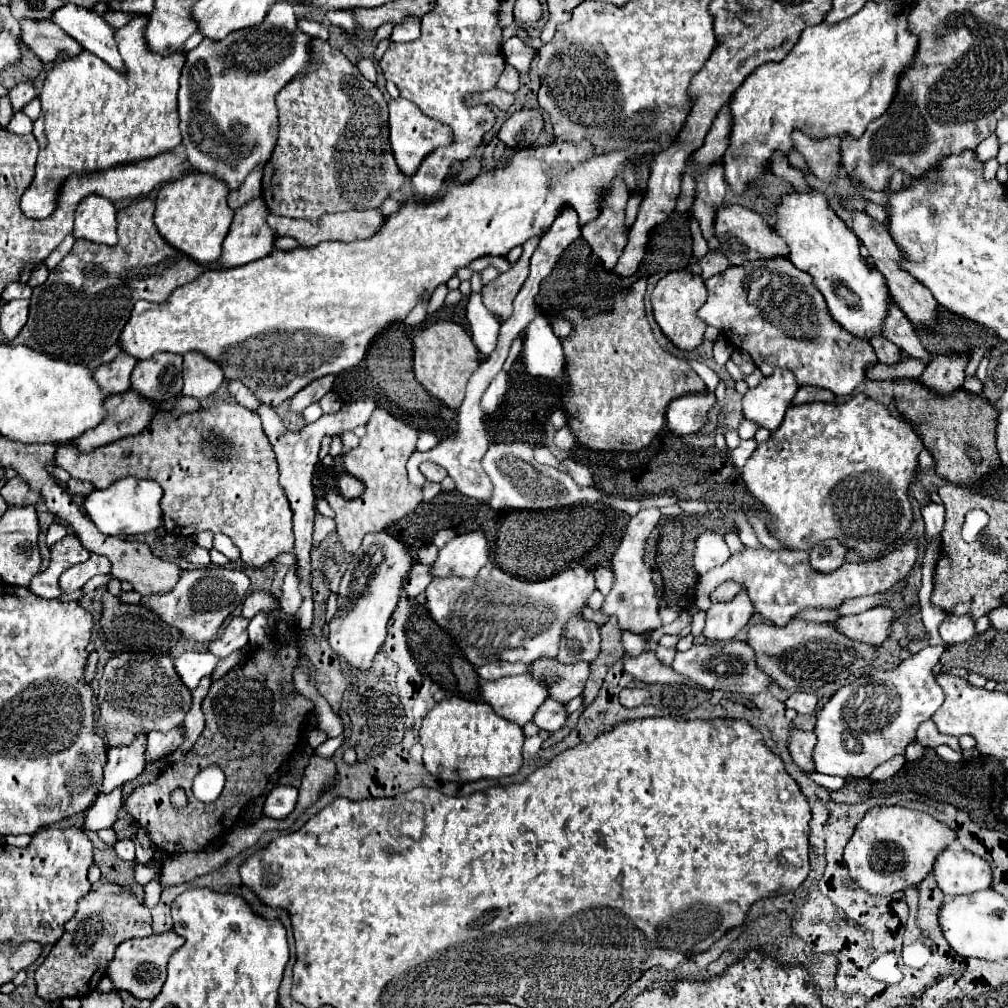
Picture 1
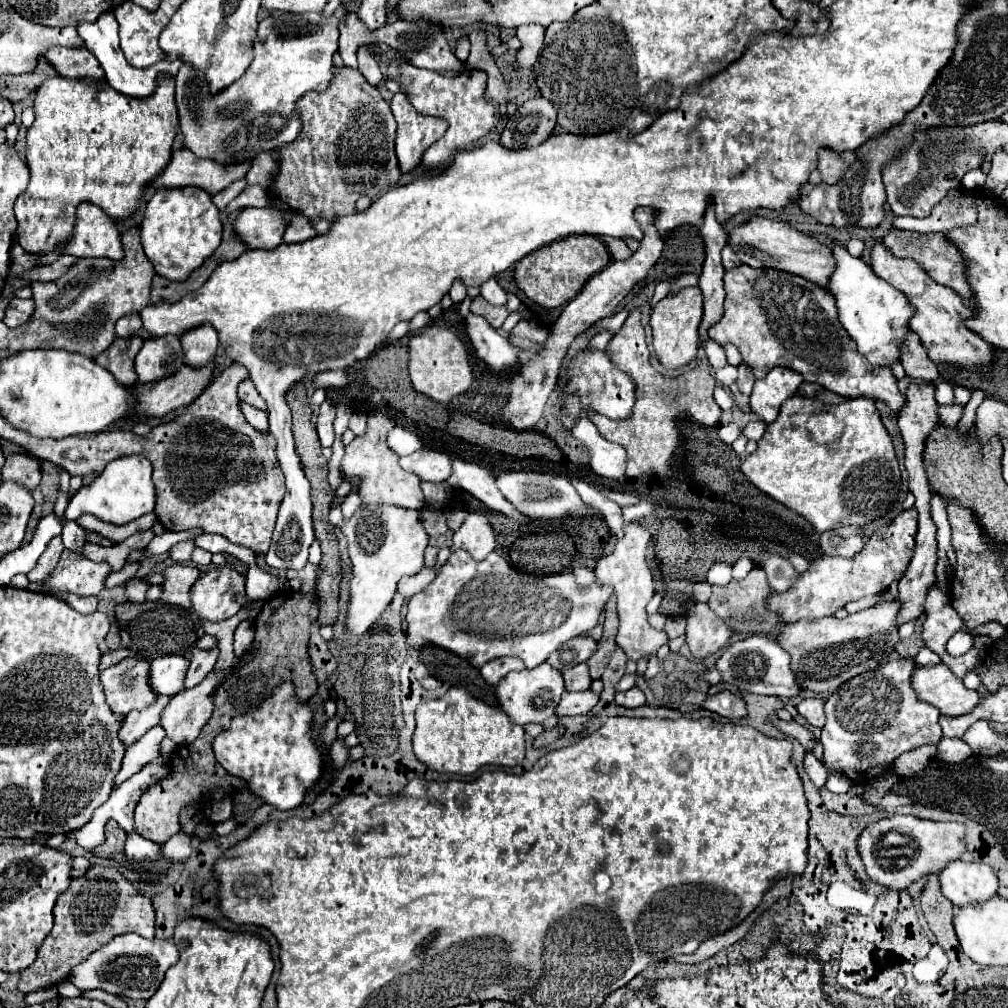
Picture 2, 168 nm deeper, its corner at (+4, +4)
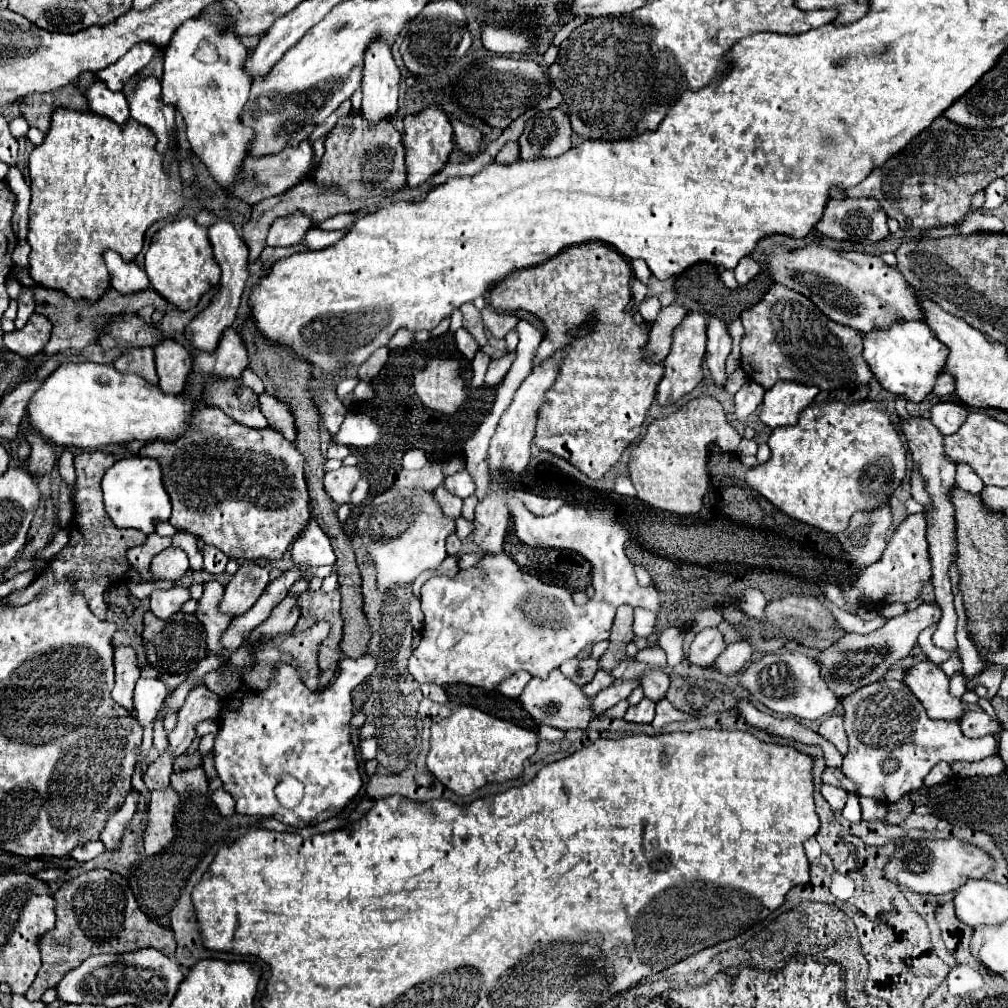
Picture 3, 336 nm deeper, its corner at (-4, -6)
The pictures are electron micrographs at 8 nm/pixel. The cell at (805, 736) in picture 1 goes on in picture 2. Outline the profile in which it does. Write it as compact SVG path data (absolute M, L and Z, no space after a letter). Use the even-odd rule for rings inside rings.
M807 751L807 753L805 753L803 765L805 765L805 771L807 771L809 779L811 779L817 787L823 787L825 781L827 781L827 769L819 763L819 759L815 757L813 751Z

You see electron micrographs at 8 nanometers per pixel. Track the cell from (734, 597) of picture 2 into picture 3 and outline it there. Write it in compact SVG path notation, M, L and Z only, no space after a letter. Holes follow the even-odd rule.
M789 595L789 597L777 599L777 601L771 601L765 611L767 611L765 627L757 619L751 619L751 623L747 627L747 639L741 639L729 627L727 621L721 621L717 625L717 629L723 633L725 643L747 641L747 643L751 643L755 647L755 651L761 651L761 653L781 651L787 641L795 641L795 643L811 647L811 649L827 649L827 645L833 645L835 641L839 641L847 633L845 629L841 629L837 625L833 613L821 601L817 601L815 597L795 597L795 595Z

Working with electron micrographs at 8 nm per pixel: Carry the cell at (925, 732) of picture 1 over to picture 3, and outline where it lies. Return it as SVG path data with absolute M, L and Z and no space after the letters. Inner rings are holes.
M969 711L961 719L961 731L965 737L977 739L983 735L999 735L1001 733L1001 723L993 721L985 711Z

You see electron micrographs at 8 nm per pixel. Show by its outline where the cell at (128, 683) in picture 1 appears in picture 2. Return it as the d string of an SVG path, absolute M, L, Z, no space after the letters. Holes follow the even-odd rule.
M127 657L127 659L107 667L105 671L101 671L99 679L101 679L101 685L103 685L107 705L111 707L113 713L117 713L121 717L125 717L133 709L147 707L149 703L153 703L153 699L159 699L159 695L153 693L151 687L149 687L149 661L147 659Z

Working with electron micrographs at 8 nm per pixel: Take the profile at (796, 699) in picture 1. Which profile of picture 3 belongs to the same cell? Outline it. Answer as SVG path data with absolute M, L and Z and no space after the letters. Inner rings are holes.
M827 717L827 719L819 725L817 733L819 733L821 737L825 737L827 741L831 741L841 755L847 753L849 741L847 741L845 729L843 729L843 717Z

